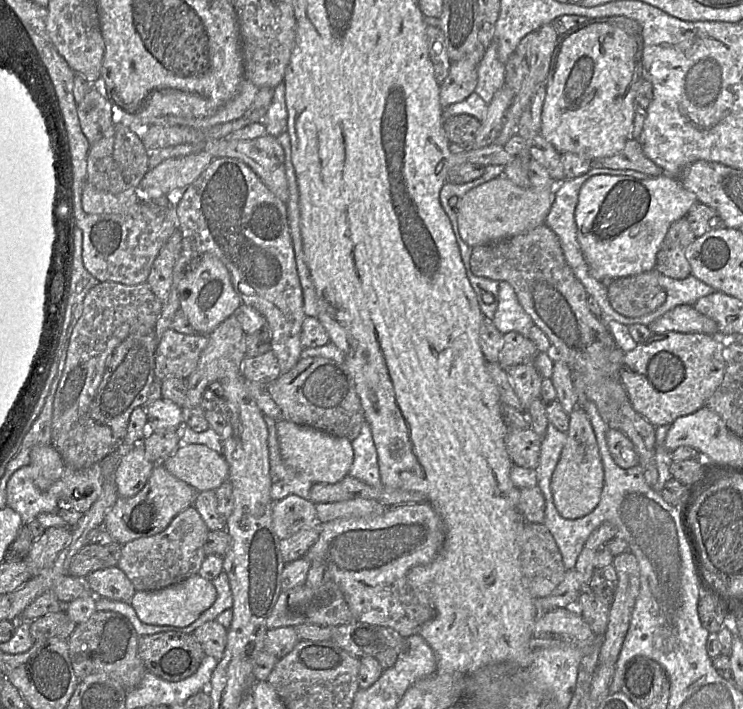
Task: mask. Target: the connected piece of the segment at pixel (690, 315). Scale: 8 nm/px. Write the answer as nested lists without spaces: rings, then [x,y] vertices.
[[[678,305],[647,326],[654,334],[669,331],[703,333],[720,337],[717,323],[691,305]]]

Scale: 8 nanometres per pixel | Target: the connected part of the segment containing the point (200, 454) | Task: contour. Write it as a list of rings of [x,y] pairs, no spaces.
[[[181,444],[163,466],[198,492],[216,490],[229,480],[229,466],[223,455],[203,444]]]

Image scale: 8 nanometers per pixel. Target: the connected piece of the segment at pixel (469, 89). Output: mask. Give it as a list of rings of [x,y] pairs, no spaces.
[[[468,58],[451,62],[449,74],[441,84],[440,102],[443,108],[463,101],[475,91],[478,66]]]

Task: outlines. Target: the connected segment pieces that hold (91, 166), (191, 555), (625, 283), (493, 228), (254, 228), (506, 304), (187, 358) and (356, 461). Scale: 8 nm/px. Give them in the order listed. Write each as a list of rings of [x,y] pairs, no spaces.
[[[113,124],[101,139],[90,145],[86,181],[110,193],[135,190],[149,170],[149,153],[135,130],[124,124]]]
[[[194,505],[180,512],[162,532],[138,538],[122,546],[117,566],[126,574],[136,591],[154,591],[198,574],[206,557],[204,544],[209,529]]]
[[[659,271],[617,278],[608,283],[612,308],[627,317],[641,317],[655,311],[666,300],[666,292],[658,280]]]
[[[534,159],[529,163],[528,172],[531,185],[527,188],[502,176],[478,185],[459,198],[455,206],[458,228],[470,247],[508,239],[545,224],[559,181],[555,181],[547,169]]]
[[[228,157],[213,158],[200,176],[185,188],[176,207],[184,252],[210,253],[226,266],[233,288],[243,304],[260,312],[269,325],[271,350],[277,358],[281,373],[290,371],[300,360],[300,342],[306,314],[302,289],[296,271],[286,205],[261,181],[244,162]]]
[[[499,281],[499,304],[490,320],[502,335],[515,331],[528,337],[534,322],[520,304],[515,290],[505,281]]]
[[[169,328],[156,349],[155,377],[160,381],[168,377],[188,378],[206,344],[207,335],[187,335]]]
[[[363,424],[359,435],[351,442],[353,461],[348,475],[376,489],[382,488],[377,451],[369,424]]]

